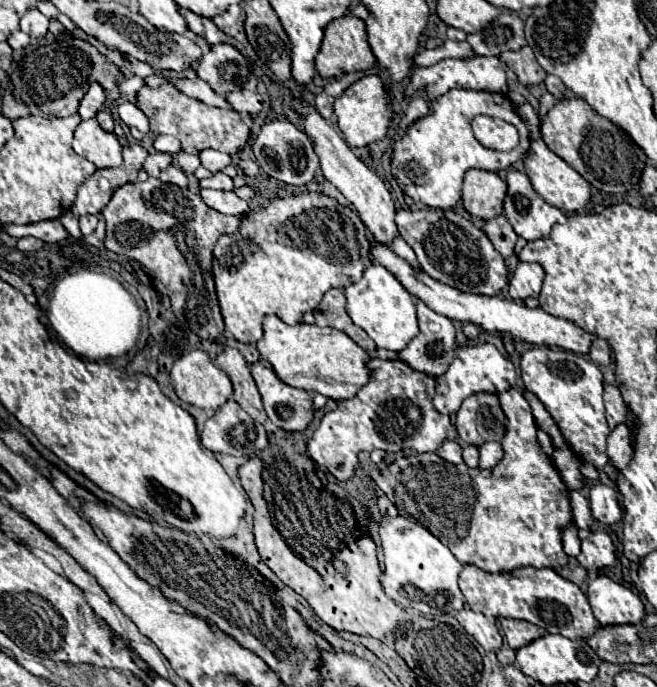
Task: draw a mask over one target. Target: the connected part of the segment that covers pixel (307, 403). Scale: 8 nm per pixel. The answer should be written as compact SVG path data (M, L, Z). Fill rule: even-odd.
M265 359L251 365L251 375L259 387L269 419L285 431L305 431L313 419L311 393L283 383Z

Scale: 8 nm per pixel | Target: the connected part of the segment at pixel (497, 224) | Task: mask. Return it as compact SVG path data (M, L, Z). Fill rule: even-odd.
M499 215L499 217L493 217L493 219L485 221L483 233L489 237L489 241L493 243L493 247L503 257L511 257L515 253L517 233L513 231L513 227L511 227L511 223L507 221L505 215Z

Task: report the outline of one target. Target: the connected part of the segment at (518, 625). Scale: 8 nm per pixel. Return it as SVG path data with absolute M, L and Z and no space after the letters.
M499 619L499 621L501 621L501 627L505 631L505 637L507 637L511 649L515 649L515 651L547 633L545 629L541 629L529 621L517 621L517 619Z

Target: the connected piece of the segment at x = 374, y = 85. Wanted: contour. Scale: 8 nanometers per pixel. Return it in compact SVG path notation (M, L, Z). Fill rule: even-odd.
M365 75L355 83L351 83L343 91L343 95L335 99L335 115L337 115L339 129L345 135L345 141L351 149L365 147L369 143L383 139L391 121L391 107L389 107L383 79L379 75Z

